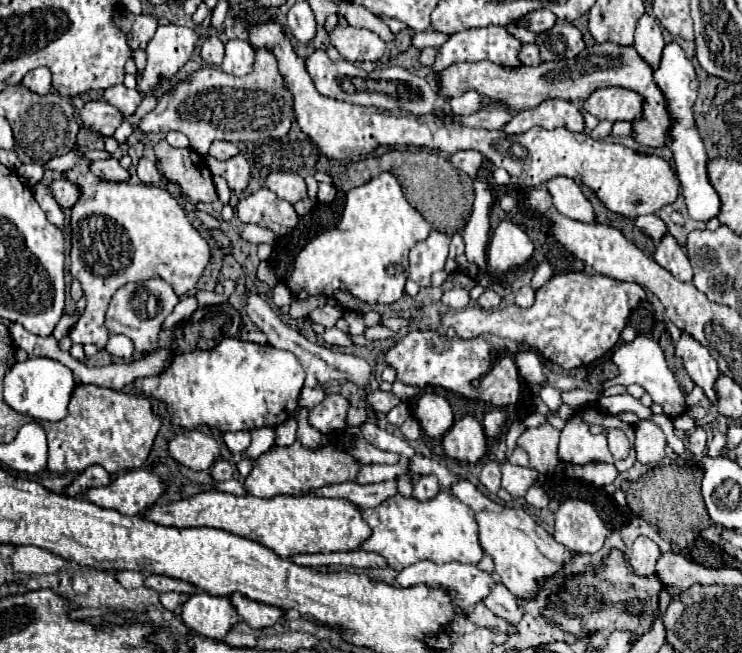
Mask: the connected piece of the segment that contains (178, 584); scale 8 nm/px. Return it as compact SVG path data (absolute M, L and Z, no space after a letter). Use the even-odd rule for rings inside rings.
M150 574L144 582L144 586L156 590L156 592L180 592L180 594L196 594L196 588L184 580L176 580L176 578L168 578L168 576L156 576Z

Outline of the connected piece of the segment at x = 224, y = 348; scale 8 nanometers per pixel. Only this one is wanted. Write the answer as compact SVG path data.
M224 338L220 346L212 350L194 350L188 354L174 356L174 362L156 378L138 378L136 388L142 390L146 396L154 396L164 400L168 408L172 408L174 418L172 424L182 428L196 428L196 426L216 426L222 432L238 432L238 430L254 430L262 426L280 426L288 418L292 418L298 396L304 384L304 370L300 362L284 350L276 350L272 346L260 346L254 342L244 342L238 338Z

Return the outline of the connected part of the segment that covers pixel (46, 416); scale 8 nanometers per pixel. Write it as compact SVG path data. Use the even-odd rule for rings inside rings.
M28 358L26 362L16 362L4 376L4 400L10 408L20 414L32 416L36 420L62 420L66 416L68 400L72 396L76 382L72 372L56 360L50 358Z

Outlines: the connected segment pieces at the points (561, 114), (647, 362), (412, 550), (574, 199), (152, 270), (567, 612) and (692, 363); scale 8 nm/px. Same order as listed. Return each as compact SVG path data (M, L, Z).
M546 100L536 108L520 110L514 118L502 128L506 134L524 134L526 130L542 126L546 130L554 130L558 126L568 128L570 132L584 130L584 118L580 114L580 106L566 100Z
M636 336L632 342L628 342L628 344L624 342L624 344L620 344L620 346L614 350L612 362L618 366L620 374L618 374L614 380L604 382L604 388L610 388L610 386L614 386L614 384L624 384L624 386L640 384L640 386L652 396L652 400L664 408L666 416L672 416L672 418L674 418L674 416L680 416L680 414L686 410L686 406L684 406L684 396L686 396L686 394L684 394L682 388L678 386L672 370L670 370L668 364L666 364L664 352L662 352L662 348L658 346L656 340L652 340L652 338L648 338L648 336Z
M440 490L430 502L418 502L414 498L402 498L396 494L378 508L362 510L362 514L372 528L372 536L362 544L362 550L384 556L396 572L418 560L432 560L438 564L478 564L484 556L478 542L478 522L472 510L448 492Z
M566 176L552 178L550 182L546 182L546 188L552 194L554 206L560 214L564 214L572 220L578 220L578 222L594 222L596 220L592 204L584 198L580 186L572 178L566 178Z
M80 160L80 164L64 174L70 182L74 182L80 188L80 200L72 208L72 276L80 280L84 298L86 298L86 310L78 324L72 328L70 338L76 344L96 344L100 348L106 346L108 330L104 326L104 312L108 308L108 302L112 294L122 288L128 282L148 280L152 276L162 278L168 282L176 294L188 294L195 289L196 284L209 263L211 250L206 238L200 236L200 232L188 222L184 210L178 206L176 198L170 196L170 192L162 186L130 186L126 182L106 182L96 178L90 168L88 160Z
M618 550L604 560L598 574L576 576L566 582L566 590L552 596L550 608L546 608L546 616L558 622L558 626L572 634L604 634L608 636L614 630L632 630L638 636L646 634L652 626L654 614L658 610L658 592L662 584L654 576L642 578L628 568L628 562Z
M682 334L680 342L676 344L676 354L682 356L684 368L690 374L690 378L694 380L694 384L698 384L704 390L704 394L710 398L710 402L716 406L714 384L716 384L716 378L720 376L720 372L718 372L718 362L712 358L708 348L694 342L692 336Z

